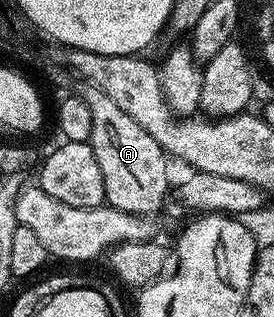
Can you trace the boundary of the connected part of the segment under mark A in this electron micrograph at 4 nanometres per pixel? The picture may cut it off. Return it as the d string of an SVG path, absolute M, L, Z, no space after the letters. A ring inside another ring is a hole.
M87 82L81 83L78 95L86 102L93 115L93 132L91 138L94 158L102 166L104 179L104 198L109 208L126 210L126 214L151 217L164 204L168 196L169 157L162 146L114 102L101 88Z

